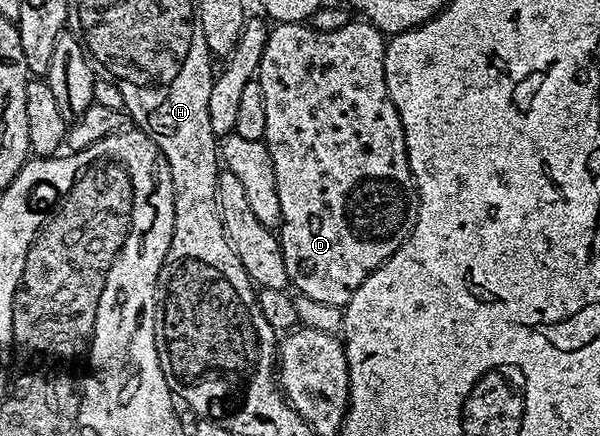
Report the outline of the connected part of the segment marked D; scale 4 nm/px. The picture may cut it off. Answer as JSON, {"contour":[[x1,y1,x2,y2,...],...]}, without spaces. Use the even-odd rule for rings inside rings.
{"contour":[[350,19,346,26,338,30,320,30,313,24,296,21,278,23,269,30,267,42,264,43,264,57,259,61,256,79,260,83,260,88,264,90,264,111,270,116,264,140,272,155,272,167,276,167,276,191,280,191,280,211,282,212,280,226,282,245,278,242,279,234,273,229,264,227,264,223,256,219,252,206,248,204,240,179,236,179,236,175,225,171,218,174,218,210,220,219,224,223,226,238,236,251,236,259,244,263,244,271,258,289,286,289,291,281,298,288,297,292,301,296,320,299,320,303,332,303,345,307,360,287,360,283,364,283,364,279,368,279,372,271,379,269,408,240,410,233,414,230,414,224,418,218,416,186,406,154,406,136,402,120,392,103,384,79,386,43,387,38,383,30,365,19]]}

